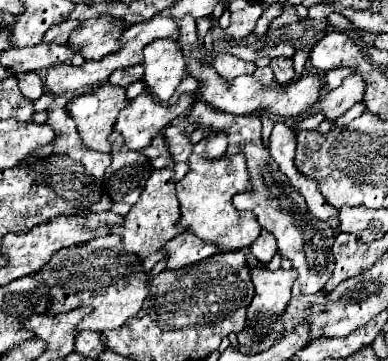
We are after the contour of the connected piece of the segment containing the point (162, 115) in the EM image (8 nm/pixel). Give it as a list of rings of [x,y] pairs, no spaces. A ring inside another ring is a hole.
[[[197,91],[193,93],[185,93],[175,105],[165,107],[161,103],[157,103],[151,95],[141,93],[141,97],[131,99],[129,107],[125,107],[119,113],[115,131],[119,131],[127,143],[129,149],[133,151],[141,151],[145,149],[153,137],[173,119],[181,117],[185,113],[185,105],[189,99],[189,107],[193,105],[197,97]]]

